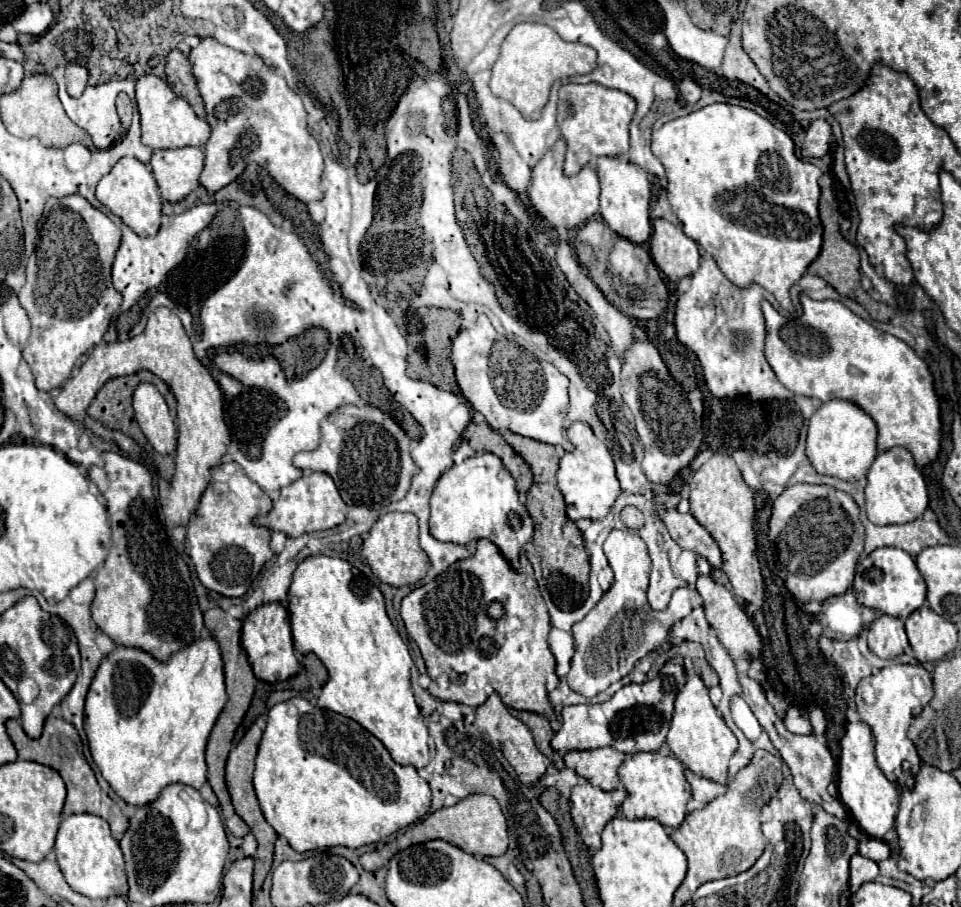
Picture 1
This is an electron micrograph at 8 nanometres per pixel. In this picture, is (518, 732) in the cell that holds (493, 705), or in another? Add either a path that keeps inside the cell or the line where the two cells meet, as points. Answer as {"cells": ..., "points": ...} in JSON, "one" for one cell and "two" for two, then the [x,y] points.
{"cells":"one","points":[[504,719],[513,732]]}

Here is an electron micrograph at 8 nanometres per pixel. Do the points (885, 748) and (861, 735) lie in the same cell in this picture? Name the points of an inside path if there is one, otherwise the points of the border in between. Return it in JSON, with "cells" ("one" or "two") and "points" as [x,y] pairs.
{"cells":"two","points":[[861,720],[872,730],[872,737],[875,739],[876,763],[880,767],[880,771],[900,791]]}

